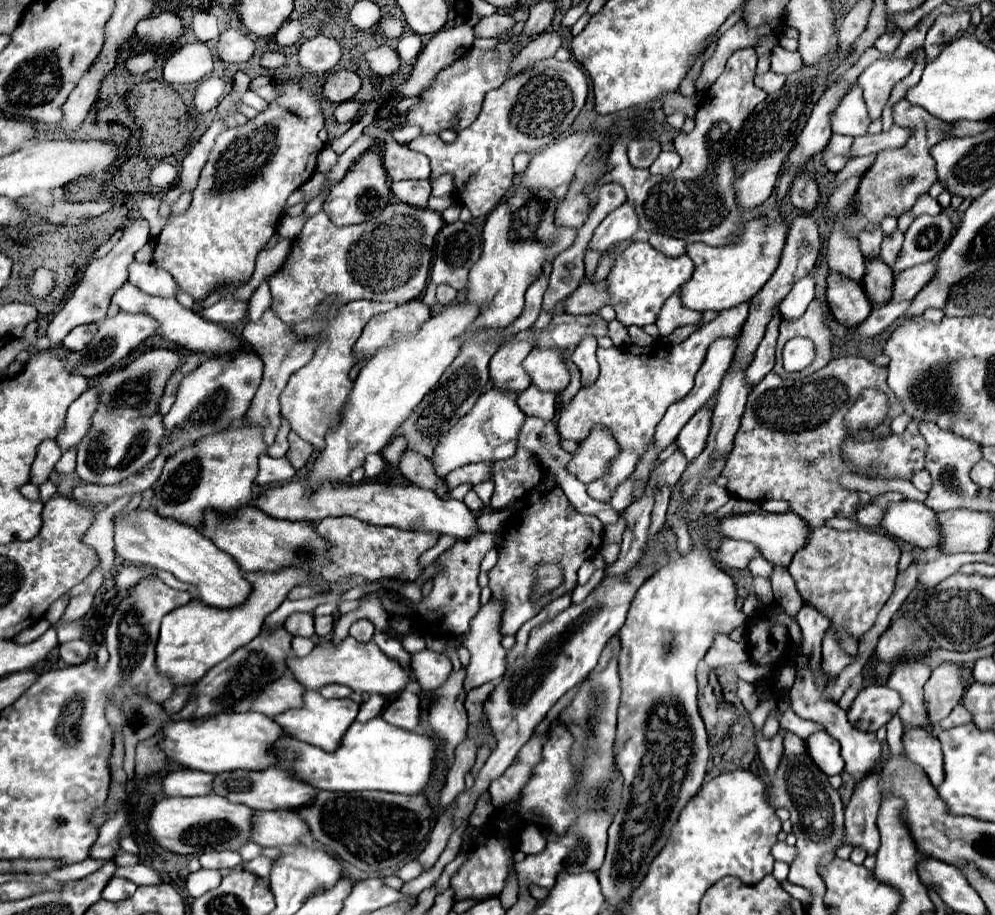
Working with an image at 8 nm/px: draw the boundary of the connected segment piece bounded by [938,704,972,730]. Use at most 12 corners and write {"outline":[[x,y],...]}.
{"outline":[[958,704],[938,726],[950,730],[972,722],[972,714]]}

